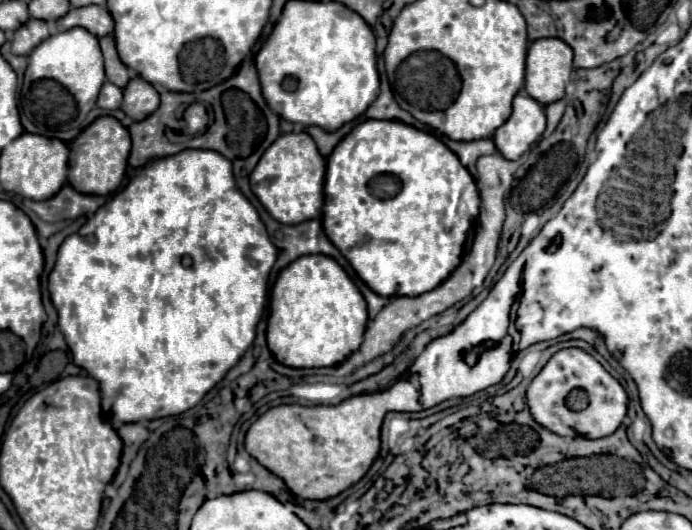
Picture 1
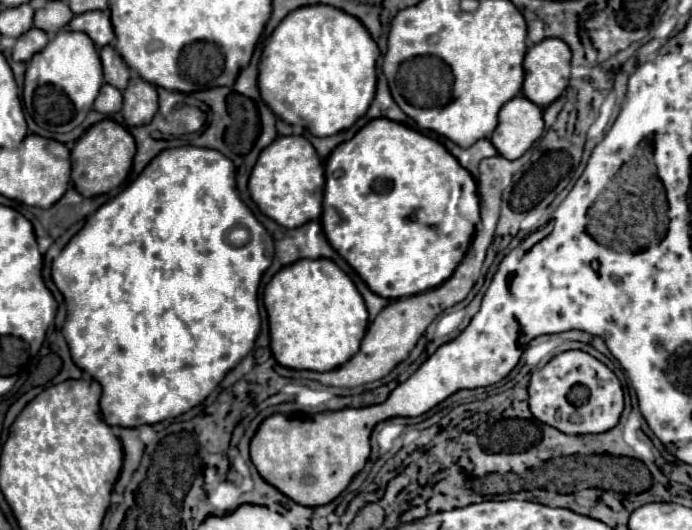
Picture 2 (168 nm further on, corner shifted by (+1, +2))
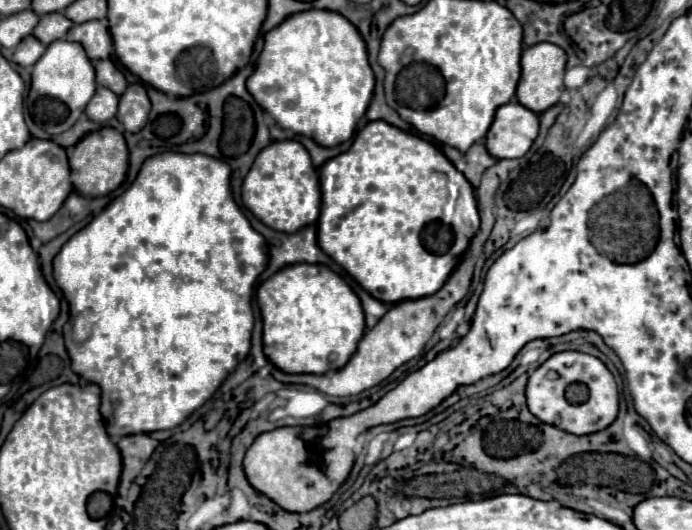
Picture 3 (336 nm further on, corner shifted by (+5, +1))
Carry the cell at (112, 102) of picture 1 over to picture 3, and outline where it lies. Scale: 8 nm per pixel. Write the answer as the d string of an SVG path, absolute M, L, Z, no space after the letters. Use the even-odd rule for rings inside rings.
M98 87L96 95L88 103L86 115L94 123L104 123L104 121L112 119L116 115L116 111L118 111L118 97L116 97L116 93L112 93L110 89Z

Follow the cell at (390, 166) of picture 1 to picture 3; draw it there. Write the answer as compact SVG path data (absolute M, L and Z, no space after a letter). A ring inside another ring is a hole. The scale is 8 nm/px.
M370 121L358 131L346 153L320 167L320 189L322 213L318 219L318 245L344 267L362 289L382 303L420 299L436 293L446 283L480 227L474 187L466 177L432 143L400 131L386 121Z

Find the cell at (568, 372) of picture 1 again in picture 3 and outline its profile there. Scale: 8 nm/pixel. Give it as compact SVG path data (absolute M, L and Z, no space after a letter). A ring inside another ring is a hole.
M562 351L554 353L548 361L544 361L528 379L526 387L528 397L528 409L532 415L536 415L540 421L560 427L574 435L590 435L596 431L606 429L618 415L619 392L616 389L616 381L608 367L594 355L580 353L580 351ZM570 383L584 383L590 389L590 397L582 405L572 405L564 399L564 391Z

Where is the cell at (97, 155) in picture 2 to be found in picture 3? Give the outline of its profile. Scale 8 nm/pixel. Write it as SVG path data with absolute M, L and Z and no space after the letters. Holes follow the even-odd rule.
M102 127L94 133L88 133L80 143L72 147L70 169L72 169L72 185L80 195L104 197L114 189L118 189L128 169L128 147L122 133L112 127Z

